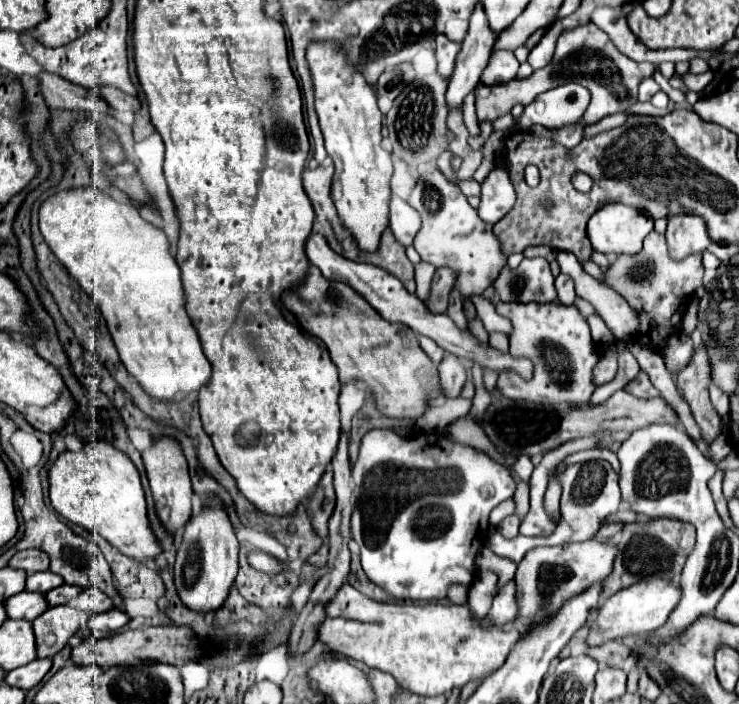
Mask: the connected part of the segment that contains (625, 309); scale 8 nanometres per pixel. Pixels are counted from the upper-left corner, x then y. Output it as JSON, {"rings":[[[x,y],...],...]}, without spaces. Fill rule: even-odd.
{"rings":[[[559,252],[557,262],[563,272],[567,272],[571,278],[575,278],[575,290],[577,294],[587,300],[597,314],[605,320],[607,328],[613,332],[617,340],[627,342],[637,328],[637,314],[629,308],[629,304],[619,296],[613,288],[597,282],[589,274],[583,272],[579,260],[571,252]]]}

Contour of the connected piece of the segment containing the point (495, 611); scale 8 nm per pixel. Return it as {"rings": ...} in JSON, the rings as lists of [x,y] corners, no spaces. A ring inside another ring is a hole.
{"rings":[[[513,580],[501,590],[501,594],[493,600],[489,610],[489,620],[495,624],[509,624],[517,616],[517,604],[515,604],[515,584]]]}

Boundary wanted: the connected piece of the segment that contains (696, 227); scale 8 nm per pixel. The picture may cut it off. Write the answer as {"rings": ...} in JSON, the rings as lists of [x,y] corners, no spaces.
{"rings":[[[675,214],[667,224],[667,244],[673,258],[683,258],[693,252],[703,252],[711,238],[705,220],[697,214]]]}

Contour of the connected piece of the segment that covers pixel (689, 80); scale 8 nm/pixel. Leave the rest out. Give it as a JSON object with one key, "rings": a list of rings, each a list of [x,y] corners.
{"rings":[[[707,70],[707,72],[703,72],[703,74],[691,74],[691,76],[687,76],[687,78],[685,78],[685,84],[689,86],[689,90],[699,92],[699,90],[703,90],[711,80],[713,80],[713,70]]]}

